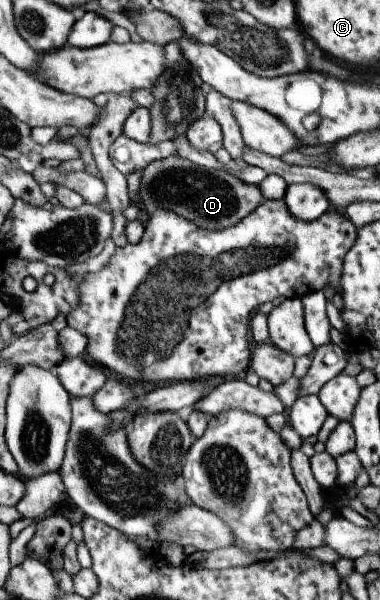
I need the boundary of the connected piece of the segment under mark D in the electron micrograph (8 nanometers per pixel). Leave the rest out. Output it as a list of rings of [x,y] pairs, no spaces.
[[[177,155],[146,165],[140,171],[137,195],[149,216],[158,210],[165,210],[189,220],[206,232],[216,232],[235,225],[263,201],[256,185],[246,184],[221,170],[197,167]]]

